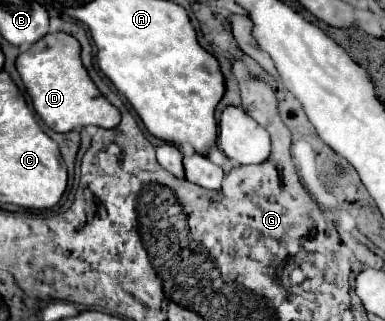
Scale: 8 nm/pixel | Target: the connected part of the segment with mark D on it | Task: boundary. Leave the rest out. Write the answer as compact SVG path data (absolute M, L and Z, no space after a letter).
M48 33L28 51L16 59L18 73L32 97L34 111L56 133L68 133L78 127L96 125L102 129L114 129L120 123L120 111L100 95L98 87L90 79L86 67L80 61L80 43L68 33Z

